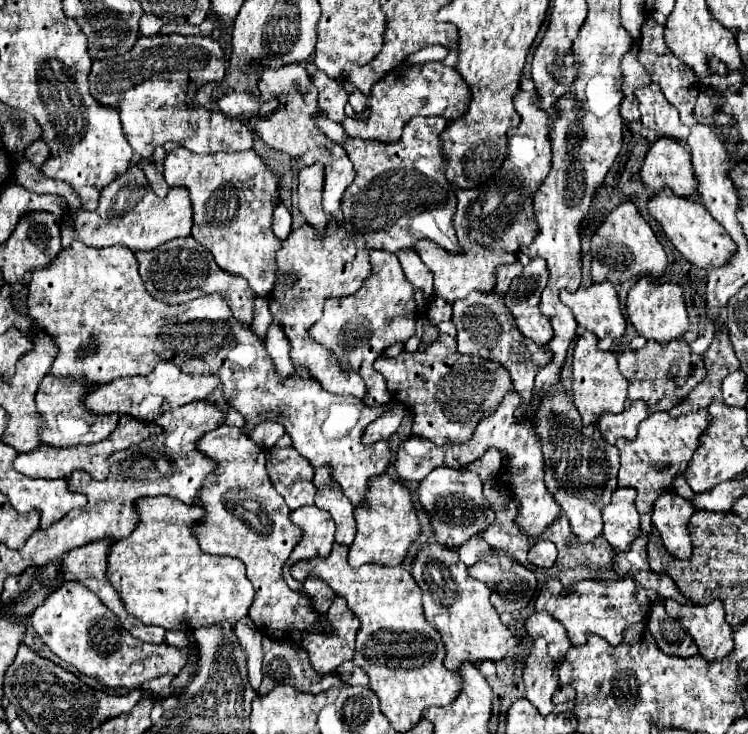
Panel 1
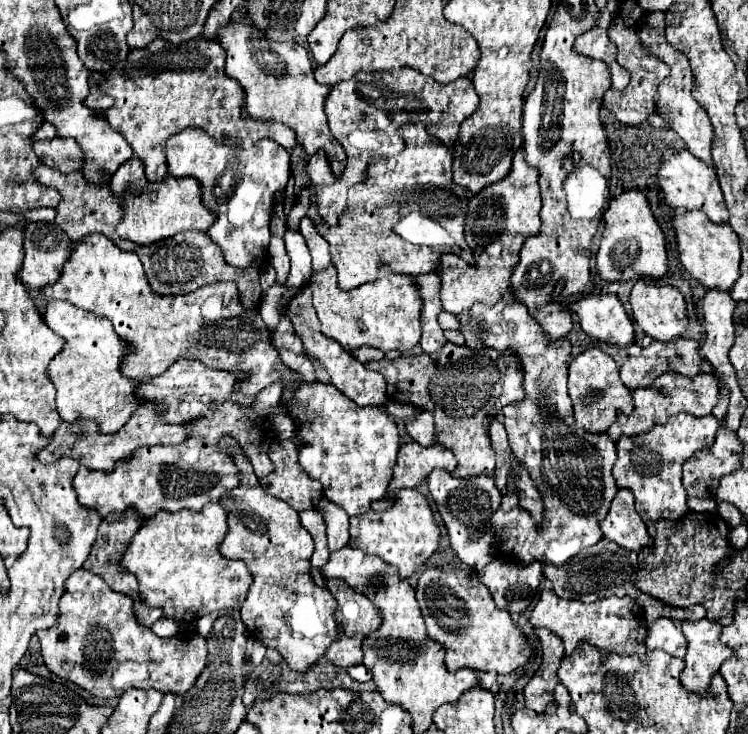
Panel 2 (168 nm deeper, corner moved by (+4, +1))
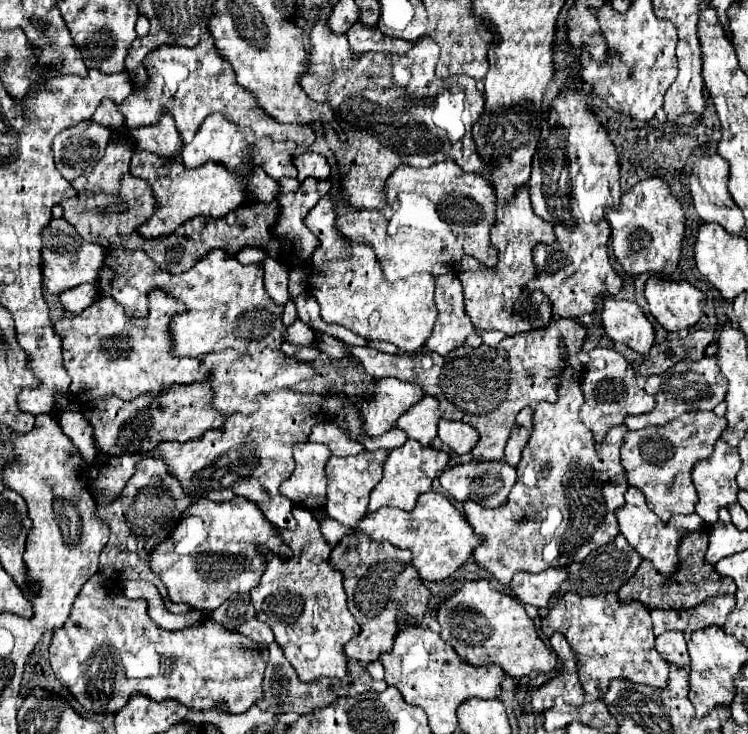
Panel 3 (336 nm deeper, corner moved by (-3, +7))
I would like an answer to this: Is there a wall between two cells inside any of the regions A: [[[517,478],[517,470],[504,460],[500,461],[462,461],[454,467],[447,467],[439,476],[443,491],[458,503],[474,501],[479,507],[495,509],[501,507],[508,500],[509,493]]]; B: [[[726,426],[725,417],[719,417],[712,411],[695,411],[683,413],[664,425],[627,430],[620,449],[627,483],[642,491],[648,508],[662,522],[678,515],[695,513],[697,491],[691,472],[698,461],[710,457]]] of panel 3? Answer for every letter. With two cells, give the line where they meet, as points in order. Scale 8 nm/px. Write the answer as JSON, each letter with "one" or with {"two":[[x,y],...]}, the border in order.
{"A":"one","B":"one"}

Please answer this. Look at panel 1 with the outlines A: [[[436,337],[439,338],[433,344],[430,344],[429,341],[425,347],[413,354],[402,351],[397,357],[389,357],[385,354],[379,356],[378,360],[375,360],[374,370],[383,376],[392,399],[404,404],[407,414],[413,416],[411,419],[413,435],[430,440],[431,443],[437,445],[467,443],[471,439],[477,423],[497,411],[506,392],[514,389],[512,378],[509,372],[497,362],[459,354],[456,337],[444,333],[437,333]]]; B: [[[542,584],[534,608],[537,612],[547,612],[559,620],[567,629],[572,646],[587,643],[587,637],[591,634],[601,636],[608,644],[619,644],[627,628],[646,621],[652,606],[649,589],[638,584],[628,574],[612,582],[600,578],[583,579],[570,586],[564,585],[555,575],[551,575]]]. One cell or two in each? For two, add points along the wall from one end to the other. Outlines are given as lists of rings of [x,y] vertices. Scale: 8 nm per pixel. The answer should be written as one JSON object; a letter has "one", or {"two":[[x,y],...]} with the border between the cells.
{"A":"one","B":"one"}

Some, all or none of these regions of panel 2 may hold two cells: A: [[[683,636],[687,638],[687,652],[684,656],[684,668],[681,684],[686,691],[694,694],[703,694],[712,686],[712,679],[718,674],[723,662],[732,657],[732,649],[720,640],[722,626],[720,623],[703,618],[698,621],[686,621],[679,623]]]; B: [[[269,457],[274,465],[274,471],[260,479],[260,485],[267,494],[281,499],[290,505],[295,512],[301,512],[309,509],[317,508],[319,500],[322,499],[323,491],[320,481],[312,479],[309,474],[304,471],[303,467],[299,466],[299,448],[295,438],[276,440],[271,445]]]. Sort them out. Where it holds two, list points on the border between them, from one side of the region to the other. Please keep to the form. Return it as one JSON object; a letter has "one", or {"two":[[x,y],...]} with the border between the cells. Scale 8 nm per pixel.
{"A":"one","B":"one"}

